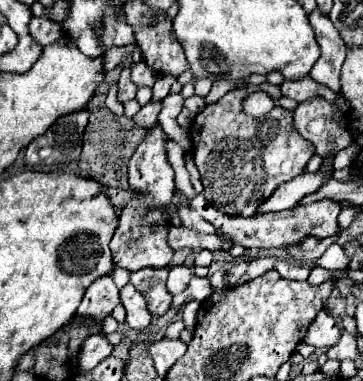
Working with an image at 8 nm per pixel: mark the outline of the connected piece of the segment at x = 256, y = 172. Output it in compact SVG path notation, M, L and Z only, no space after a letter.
M268 82L234 88L218 102L206 104L190 126L194 160L204 184L202 194L216 210L230 216L254 216L256 208L276 190L276 186L304 172L314 154L312 144L296 132L292 112L284 110L280 104L276 104L264 118L250 118L242 112L242 98L254 90L268 92L274 102L282 98L280 88Z

